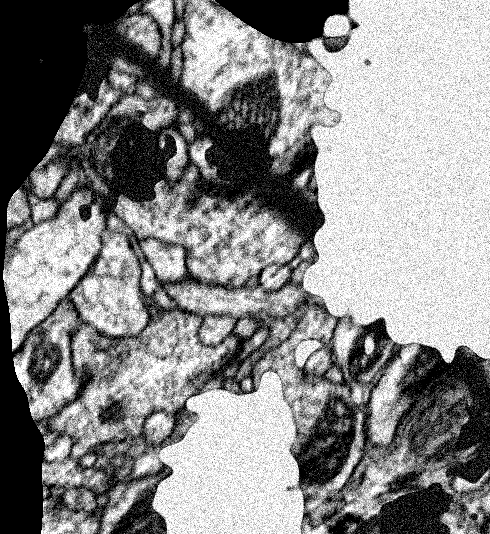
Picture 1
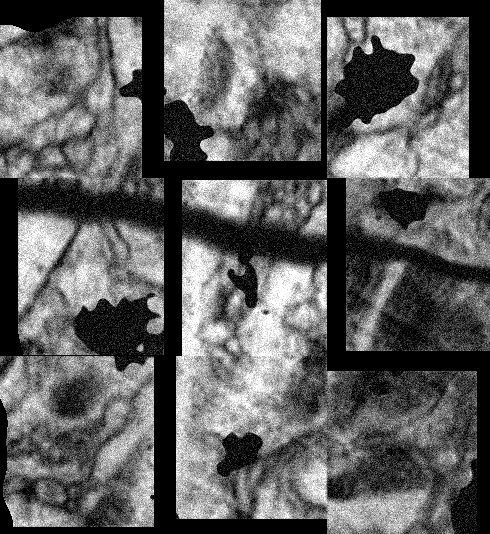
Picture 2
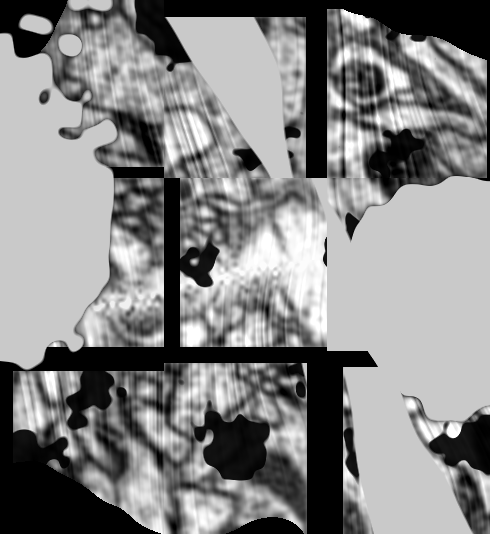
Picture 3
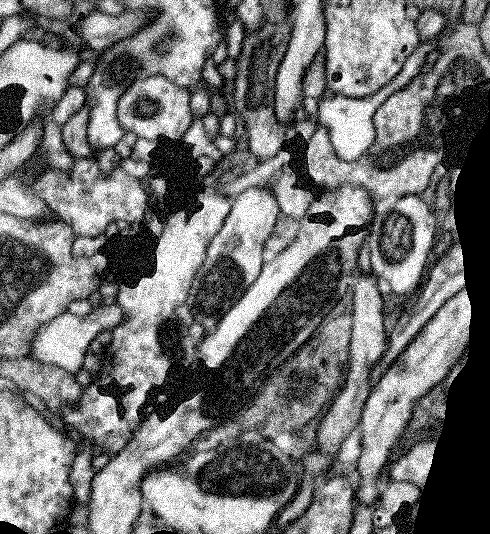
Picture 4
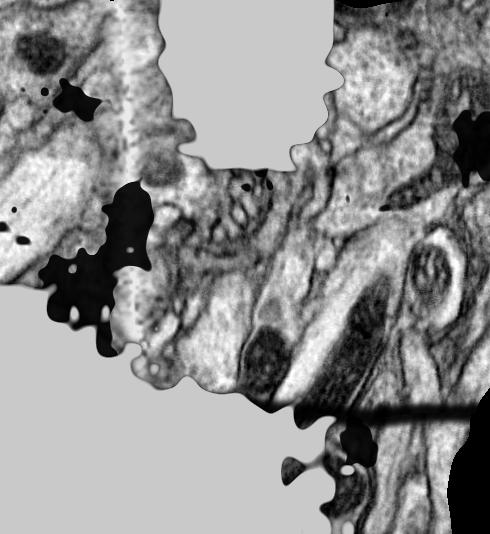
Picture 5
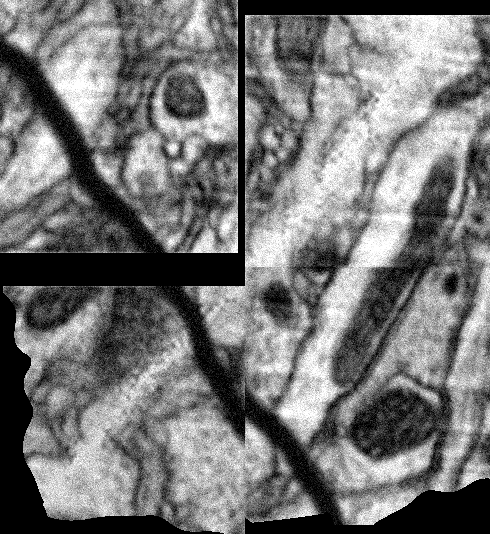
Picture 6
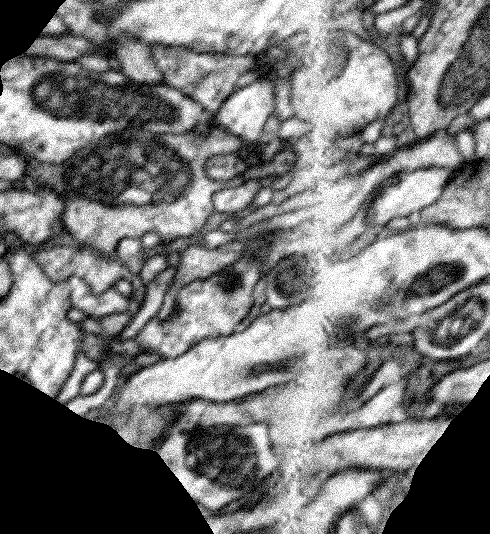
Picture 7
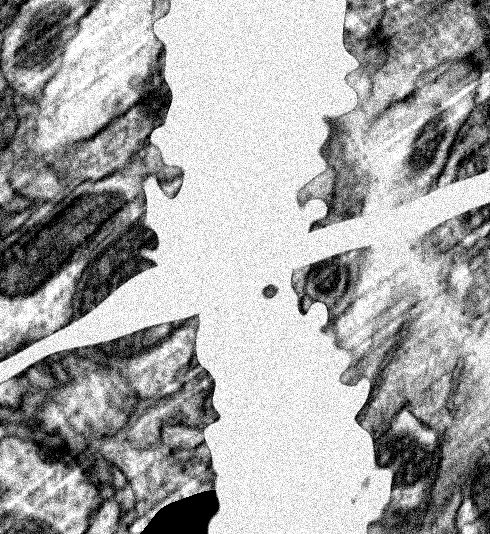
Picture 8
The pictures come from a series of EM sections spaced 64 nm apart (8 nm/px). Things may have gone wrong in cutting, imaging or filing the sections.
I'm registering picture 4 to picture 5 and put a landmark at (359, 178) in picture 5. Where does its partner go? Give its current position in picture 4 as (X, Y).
(341, 134)

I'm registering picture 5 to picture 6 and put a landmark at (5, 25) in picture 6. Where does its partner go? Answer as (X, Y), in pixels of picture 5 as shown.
(6, 97)

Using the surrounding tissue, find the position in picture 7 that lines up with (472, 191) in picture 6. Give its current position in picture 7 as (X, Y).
(441, 311)

